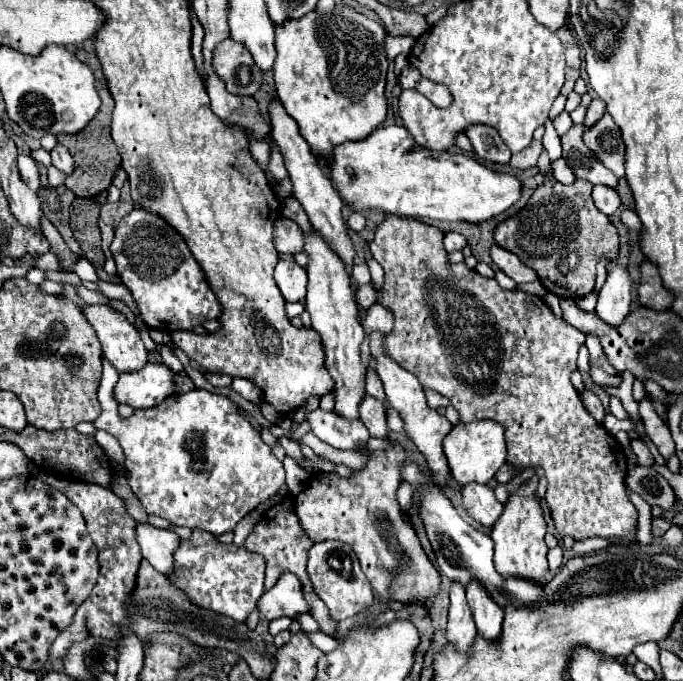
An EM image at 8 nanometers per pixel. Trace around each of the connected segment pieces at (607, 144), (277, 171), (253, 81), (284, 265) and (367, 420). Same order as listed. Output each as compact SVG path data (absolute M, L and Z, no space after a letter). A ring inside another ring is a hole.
M610 114L584 130L584 144L608 166L618 178L624 176L624 140Z
M272 146L270 150L270 164L268 164L268 172L272 178L276 180L284 180L288 176L286 168L284 168L284 162L282 162L282 154L278 150L278 146Z
M226 38L214 50L214 70L226 82L226 90L238 96L254 96L264 84L264 74L258 70L250 50L232 38Z
M280 260L274 270L274 280L286 298L286 302L304 302L306 300L306 270L300 268L294 260Z
M366 396L362 398L362 406L360 406L360 420L366 424L370 436L376 436L376 438L386 438L388 436L388 426L386 426L386 406L372 398L372 396Z

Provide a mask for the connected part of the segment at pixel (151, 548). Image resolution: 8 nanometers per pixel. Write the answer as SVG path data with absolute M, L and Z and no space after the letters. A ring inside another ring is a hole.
M138 524L136 528L142 556L162 574L174 570L174 550L180 546L180 536L172 530L160 530L150 524Z

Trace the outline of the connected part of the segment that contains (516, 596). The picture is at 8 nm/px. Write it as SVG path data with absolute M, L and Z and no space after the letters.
M410 464L410 466L402 468L402 478L414 486L416 494L422 496L420 516L424 520L428 540L434 548L440 570L452 582L468 586L470 582L476 580L490 594L490 598L494 598L494 602L498 602L500 608L514 606L516 610L520 610L520 608L530 608L532 610L534 606L538 606L546 598L542 582L534 582L534 580L528 580L528 578L514 578L514 576L504 578L502 574L498 574L498 570L494 568L494 560L492 560L494 540L488 534L474 528L468 520L462 520L460 514L456 512L456 508L450 504L450 500L438 488L426 484L426 480L418 472L416 464Z

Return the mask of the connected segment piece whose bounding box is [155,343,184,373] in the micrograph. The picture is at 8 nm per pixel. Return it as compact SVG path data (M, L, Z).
M159 343L155 344L164 364L170 366L175 373L179 373L184 367L180 360L173 354L171 346Z

